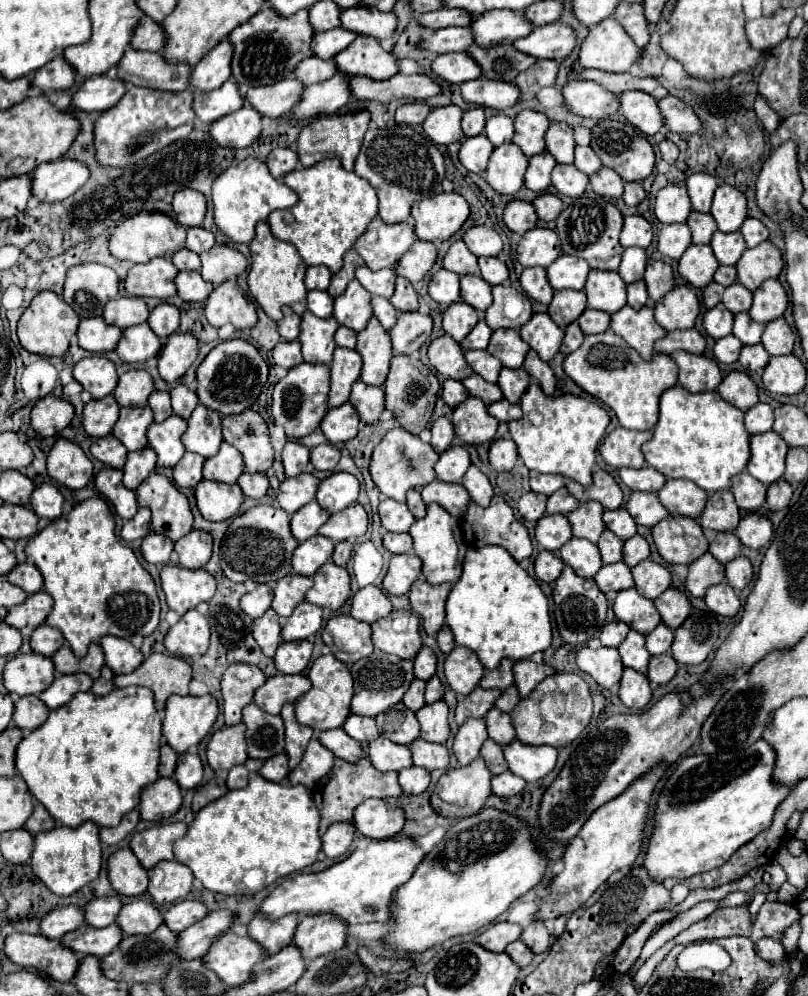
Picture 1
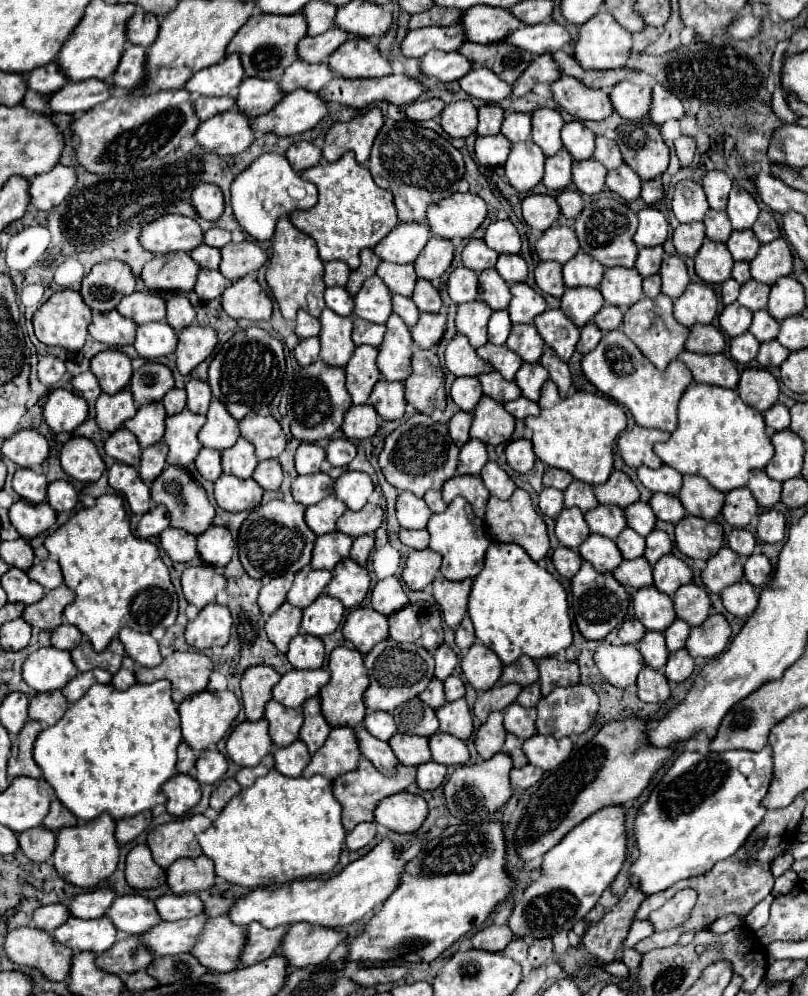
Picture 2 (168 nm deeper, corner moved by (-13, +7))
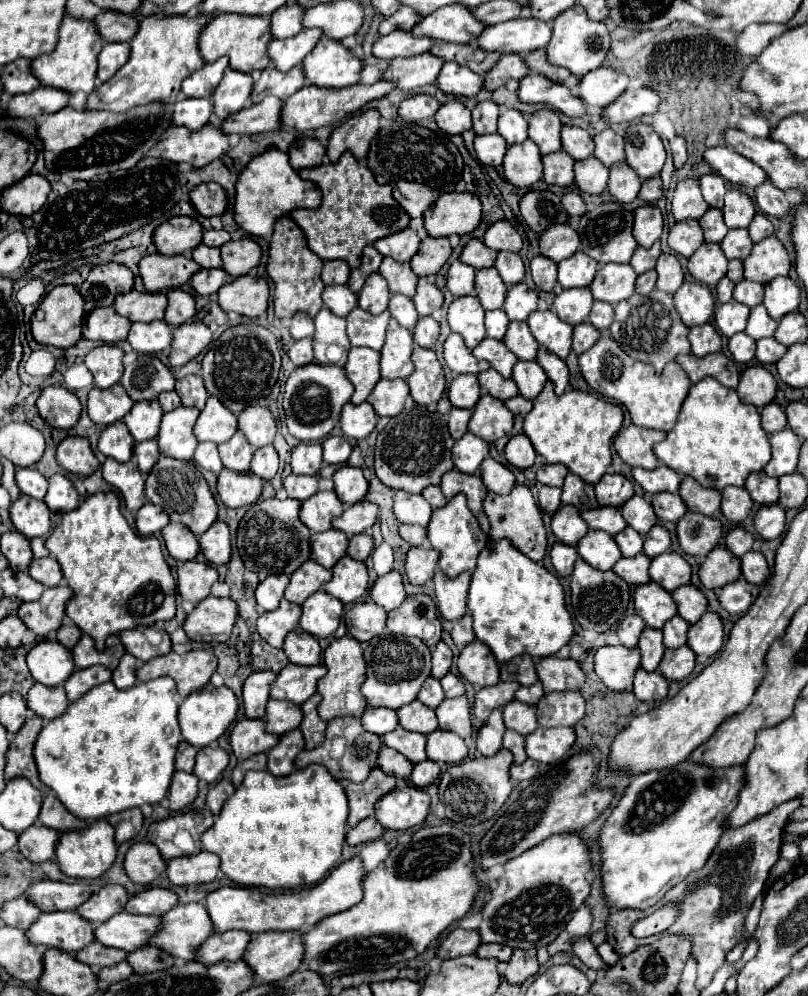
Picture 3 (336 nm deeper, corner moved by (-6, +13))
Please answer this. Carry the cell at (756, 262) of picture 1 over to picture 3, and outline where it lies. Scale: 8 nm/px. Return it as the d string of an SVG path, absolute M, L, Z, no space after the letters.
M776 236L754 244L752 254L744 260L744 278L768 284L776 276L788 276L790 256Z

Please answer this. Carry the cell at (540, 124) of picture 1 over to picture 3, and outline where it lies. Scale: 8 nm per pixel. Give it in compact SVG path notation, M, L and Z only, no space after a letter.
M540 108L538 112L534 112L530 116L528 122L530 122L530 128L528 128L530 140L534 140L538 144L542 154L552 154L562 148L562 144L560 144L562 122L554 110Z

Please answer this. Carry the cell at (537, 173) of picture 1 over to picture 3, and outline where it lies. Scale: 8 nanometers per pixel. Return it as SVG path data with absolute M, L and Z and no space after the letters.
M554 152L542 158L544 162L544 182L568 188L574 182L574 160L564 152Z

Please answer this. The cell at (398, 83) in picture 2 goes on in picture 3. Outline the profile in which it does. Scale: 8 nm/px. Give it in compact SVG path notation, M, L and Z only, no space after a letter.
M380 80L372 86L350 86L350 88L342 88L342 90L322 90L322 88L314 88L314 86L304 86L294 96L284 100L280 122L282 122L282 128L296 128L300 132L302 130L316 130L320 126L340 122L344 116L356 112L358 108L362 108L370 100L386 96L390 90L394 90L394 84L384 82L384 80Z

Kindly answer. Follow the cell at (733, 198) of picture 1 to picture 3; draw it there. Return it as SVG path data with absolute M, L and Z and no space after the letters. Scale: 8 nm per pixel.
M730 188L726 192L726 202L722 212L728 228L748 228L756 214L756 206L748 194L736 188Z

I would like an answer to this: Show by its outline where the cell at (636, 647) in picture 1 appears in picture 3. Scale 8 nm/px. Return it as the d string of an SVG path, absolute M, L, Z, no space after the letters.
M644 628L640 642L638 642L640 654L642 654L642 668L646 672L658 670L658 664L664 656L664 644L662 644L662 632L654 628Z

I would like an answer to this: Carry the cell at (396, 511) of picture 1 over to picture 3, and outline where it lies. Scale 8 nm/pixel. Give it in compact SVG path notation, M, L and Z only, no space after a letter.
M398 490L394 496L394 514L402 524L428 526L432 506L422 496Z

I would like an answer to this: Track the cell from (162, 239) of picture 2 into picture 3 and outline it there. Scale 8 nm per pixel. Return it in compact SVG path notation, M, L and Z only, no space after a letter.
M172 216L154 232L154 244L160 254L188 254L202 242L202 224L192 216Z

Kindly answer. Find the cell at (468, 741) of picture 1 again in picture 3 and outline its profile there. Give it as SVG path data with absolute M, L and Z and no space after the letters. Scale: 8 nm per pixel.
M494 710L488 718L488 722L478 732L478 752L482 756L494 756L502 748L502 736L504 736L504 722L502 722L502 710Z

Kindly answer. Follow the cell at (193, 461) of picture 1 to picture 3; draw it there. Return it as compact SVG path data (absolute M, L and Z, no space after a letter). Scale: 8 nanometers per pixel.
M200 442L198 448L196 448L196 454L194 454L194 462L204 468L204 470L212 470L212 472L220 472L224 466L220 462L220 456L218 456L218 448L212 444L212 442Z

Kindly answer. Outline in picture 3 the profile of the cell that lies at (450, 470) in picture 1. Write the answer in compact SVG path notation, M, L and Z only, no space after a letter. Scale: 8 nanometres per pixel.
M466 432L460 440L454 442L452 448L452 460L458 470L466 474L476 474L482 460L490 454L490 444L486 440L480 440L472 432Z

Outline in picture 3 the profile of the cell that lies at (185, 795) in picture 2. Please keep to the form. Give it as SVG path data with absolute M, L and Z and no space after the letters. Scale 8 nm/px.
M176 772L168 792L170 810L184 810L196 800L196 794L198 794L198 778L188 772Z

